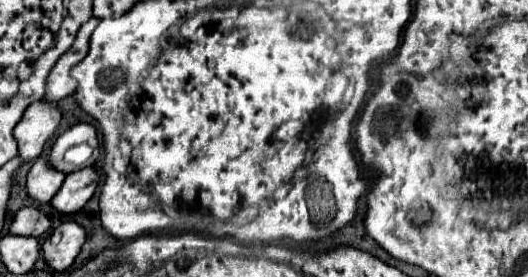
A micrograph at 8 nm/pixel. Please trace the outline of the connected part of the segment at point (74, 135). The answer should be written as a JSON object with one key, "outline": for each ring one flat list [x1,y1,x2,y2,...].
{"outline":[[79,123,79,125,75,125,75,127,67,129,63,135,59,135,59,139,53,143,53,149,51,149,51,155,49,155,51,165,53,165,55,169,63,171,63,173,75,171,77,165,65,163,65,161,63,161,63,155,65,155,65,151,67,151,69,147,79,145,79,143,89,143,89,145,95,149,93,157,91,157,87,163,83,163,81,167,95,163,97,157,99,157,99,135,97,135,97,129,95,129,91,123]]}

